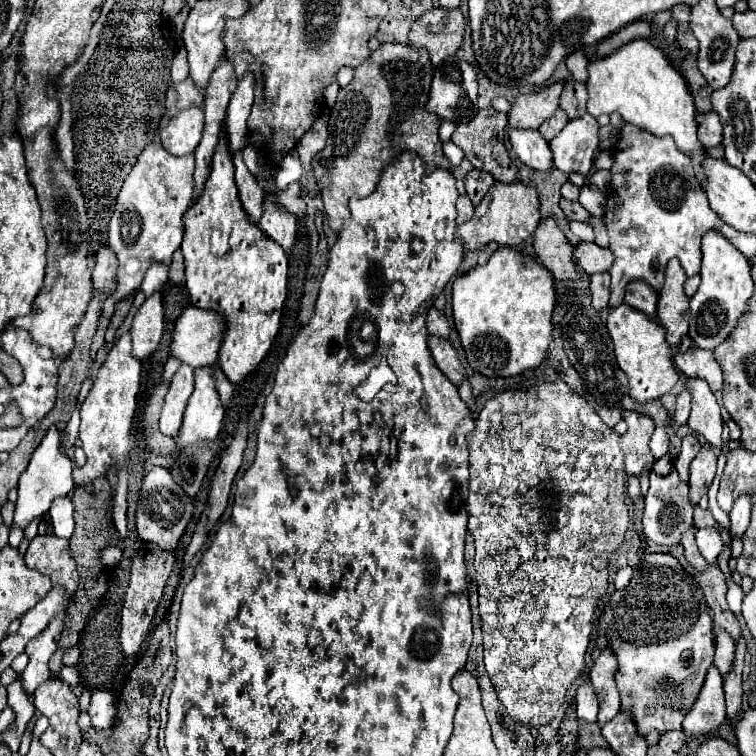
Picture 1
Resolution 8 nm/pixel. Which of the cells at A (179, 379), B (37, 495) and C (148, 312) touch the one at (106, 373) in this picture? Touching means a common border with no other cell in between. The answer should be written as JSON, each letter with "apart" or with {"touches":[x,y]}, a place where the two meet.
{"A":"apart","B":{"touches":[72,478]},"C":{"touches":[131,349]}}

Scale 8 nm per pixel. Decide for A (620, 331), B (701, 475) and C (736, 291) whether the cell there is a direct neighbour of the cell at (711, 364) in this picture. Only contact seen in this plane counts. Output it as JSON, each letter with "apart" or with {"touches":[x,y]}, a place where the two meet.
{"A":{"touches":[673,360]},"B":"apart","C":{"touches":[702,348]}}

